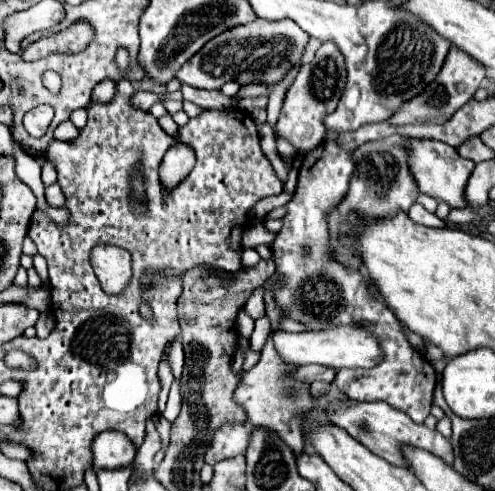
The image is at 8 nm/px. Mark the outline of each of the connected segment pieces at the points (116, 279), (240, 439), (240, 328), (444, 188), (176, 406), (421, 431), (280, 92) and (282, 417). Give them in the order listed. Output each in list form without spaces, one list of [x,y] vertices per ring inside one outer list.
[[[95,246],[91,250],[91,266],[107,294],[117,294],[131,278],[131,256],[119,246]]]
[[[225,424],[223,428],[219,428],[215,432],[211,448],[205,454],[205,462],[215,464],[229,456],[243,454],[247,448],[251,430],[253,430],[251,424]]]
[[[242,308],[237,316],[236,320],[237,332],[247,338],[249,338],[254,330],[254,321]]]
[[[415,140],[411,146],[413,150],[409,156],[409,166],[419,184],[419,190],[427,196],[447,202],[451,208],[469,206],[469,202],[465,200],[465,186],[467,186],[467,178],[471,176],[475,164],[471,160],[461,158],[453,146],[439,142],[439,140],[421,140],[421,142]]]
[[[177,380],[173,382],[173,388],[170,389],[167,408],[165,408],[165,418],[169,420],[169,422],[173,422],[181,411],[182,406],[182,398],[179,392],[179,384],[177,384]]]
[[[351,402],[349,406],[341,406],[335,410],[327,410],[327,418],[345,428],[355,440],[359,440],[363,446],[367,446],[373,454],[385,458],[387,462],[395,466],[407,466],[405,458],[401,456],[401,446],[411,444],[423,450],[429,450],[443,458],[447,464],[453,464],[453,452],[451,442],[443,438],[437,430],[429,430],[425,424],[415,424],[405,412],[391,408],[387,402]]]
[[[297,68],[289,72],[289,76],[285,76],[281,82],[277,82],[273,88],[271,88],[271,94],[269,94],[269,104],[267,104],[267,122],[275,126],[275,120],[279,118],[279,110],[281,110],[281,104],[283,104],[283,98],[285,98],[285,90],[289,88],[289,84],[293,82],[297,74]]]
[[[269,338],[265,344],[265,350],[261,352],[259,364],[255,368],[239,374],[241,380],[235,388],[235,400],[237,400],[237,404],[241,404],[249,422],[253,422],[253,426],[263,426],[267,430],[277,432],[285,440],[285,444],[291,446],[291,450],[295,454],[299,454],[303,450],[303,434],[301,434],[301,418],[295,414],[301,414],[303,410],[313,408],[313,396],[309,394],[309,388],[305,384],[301,384],[301,388],[297,388],[297,396],[293,396],[293,398],[285,396],[289,384],[293,384],[289,370],[293,370],[293,368],[279,358],[279,354],[275,352],[271,338]]]

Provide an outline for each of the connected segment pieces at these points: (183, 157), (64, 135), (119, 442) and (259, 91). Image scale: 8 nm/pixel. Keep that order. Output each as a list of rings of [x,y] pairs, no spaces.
[[[175,142],[167,154],[163,156],[161,168],[159,168],[159,176],[165,188],[175,186],[177,182],[181,182],[191,168],[195,166],[195,152],[191,146],[183,144],[183,142]]]
[[[67,120],[67,122],[63,122],[63,124],[59,124],[55,128],[55,138],[59,138],[59,140],[71,140],[73,136],[77,136],[77,132],[79,130],[73,126],[73,122]]]
[[[101,432],[95,440],[93,440],[93,464],[91,468],[95,472],[103,470],[103,468],[123,468],[129,466],[135,458],[135,448],[129,442],[127,436],[123,436],[121,432]]]
[[[249,84],[249,86],[241,86],[239,96],[241,98],[251,98],[251,96],[263,96],[267,92],[267,86],[263,84]]]

